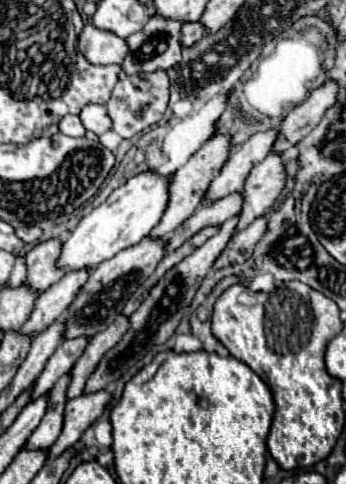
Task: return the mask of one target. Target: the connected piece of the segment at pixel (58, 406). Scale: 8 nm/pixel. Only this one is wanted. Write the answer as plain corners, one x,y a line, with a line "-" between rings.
65,373
49,391
49,407
45,417
41,419
39,427
33,431
33,435
27,439
29,449
49,449
63,429
63,413
67,403
67,385
71,381
71,373

